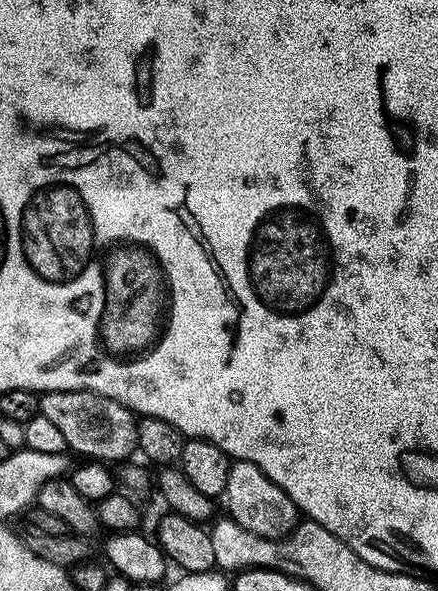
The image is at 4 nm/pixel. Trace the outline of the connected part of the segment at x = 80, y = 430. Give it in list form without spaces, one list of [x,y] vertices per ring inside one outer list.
[[[47,390],[39,397],[38,413],[48,416],[48,420],[64,435],[67,447],[71,451],[82,454],[83,459],[107,464],[122,464],[126,458],[138,449],[138,418],[133,410],[129,410],[124,404],[112,400],[103,394],[97,394],[91,390]]]

